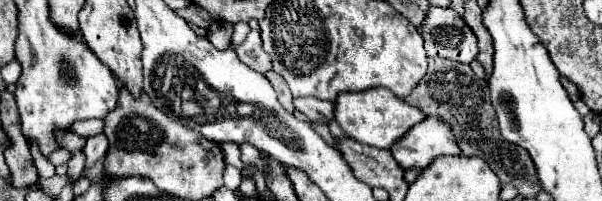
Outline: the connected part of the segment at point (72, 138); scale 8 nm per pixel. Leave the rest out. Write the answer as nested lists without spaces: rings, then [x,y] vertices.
[[[60,128],[54,130],[54,140],[56,140],[56,146],[66,148],[66,150],[84,148],[84,144],[86,144],[84,136],[78,136],[78,134],[70,132],[70,130],[60,130]]]

